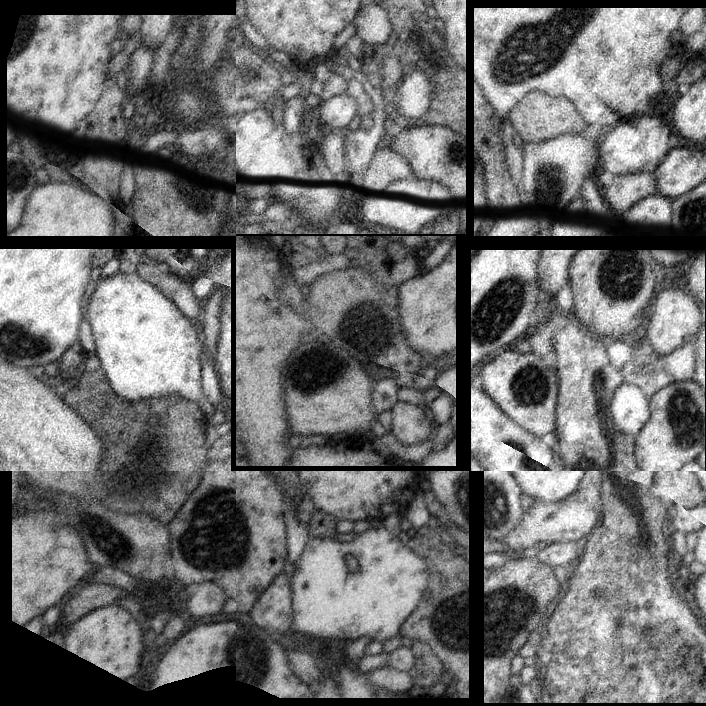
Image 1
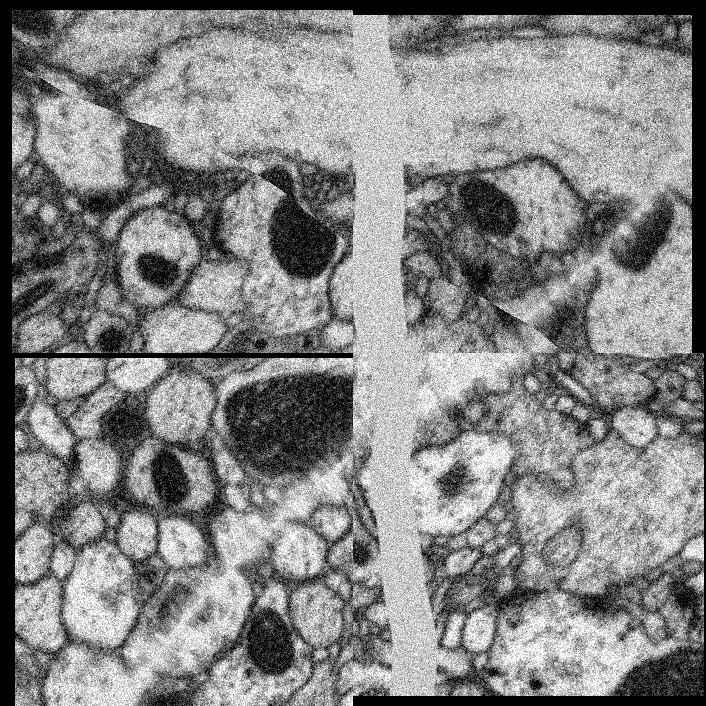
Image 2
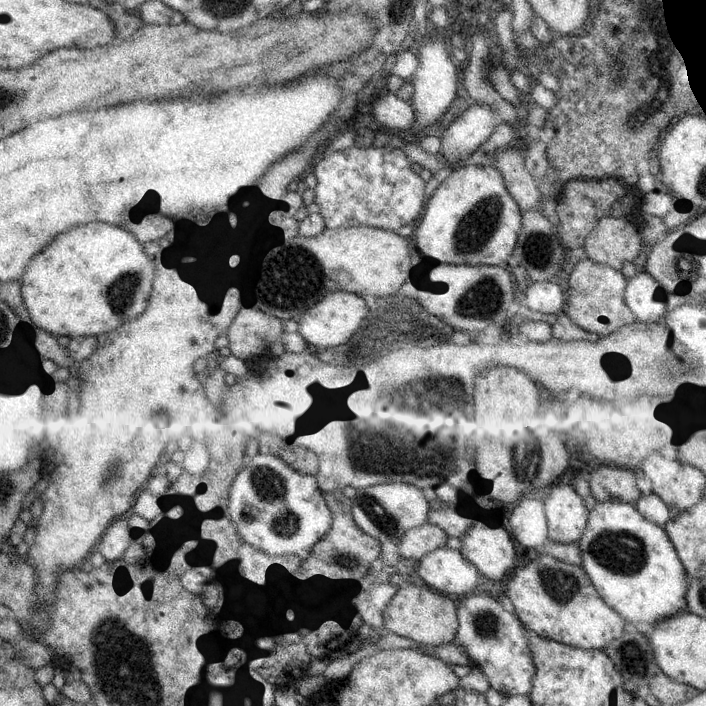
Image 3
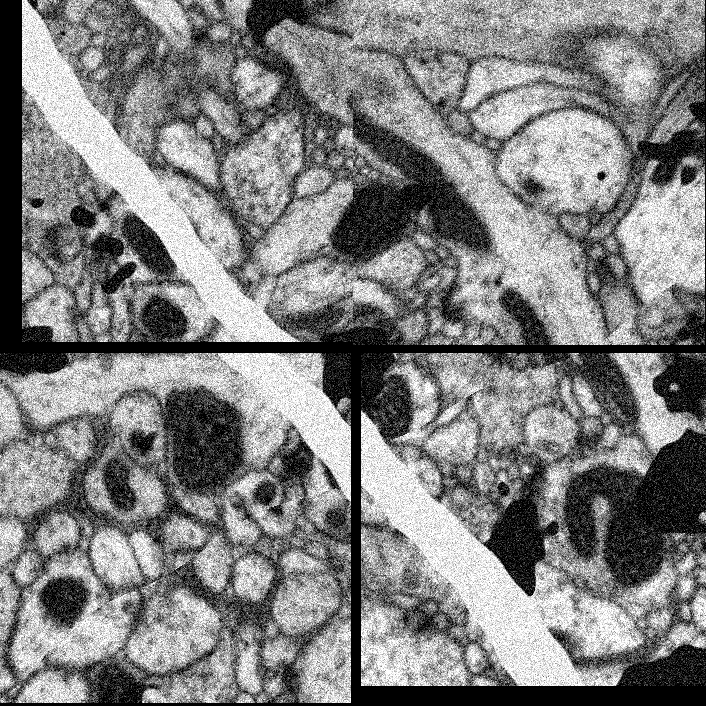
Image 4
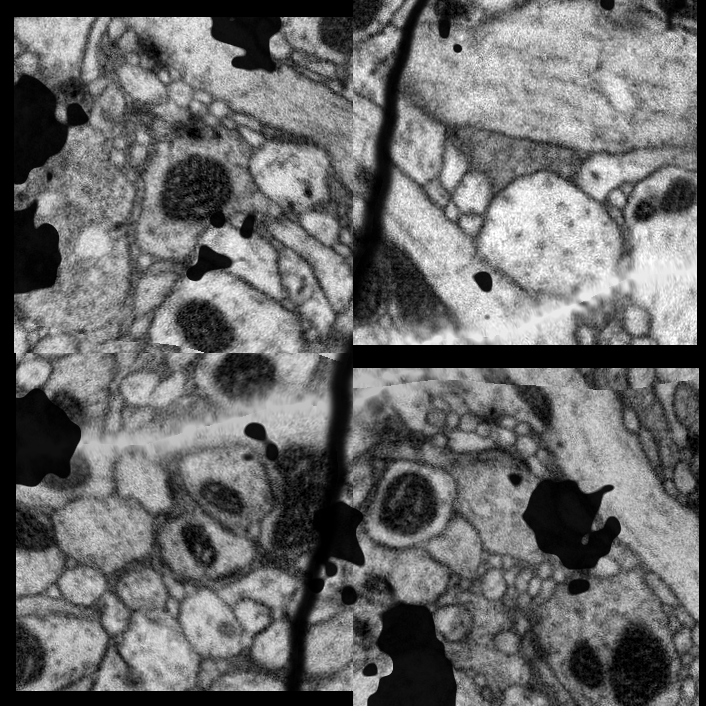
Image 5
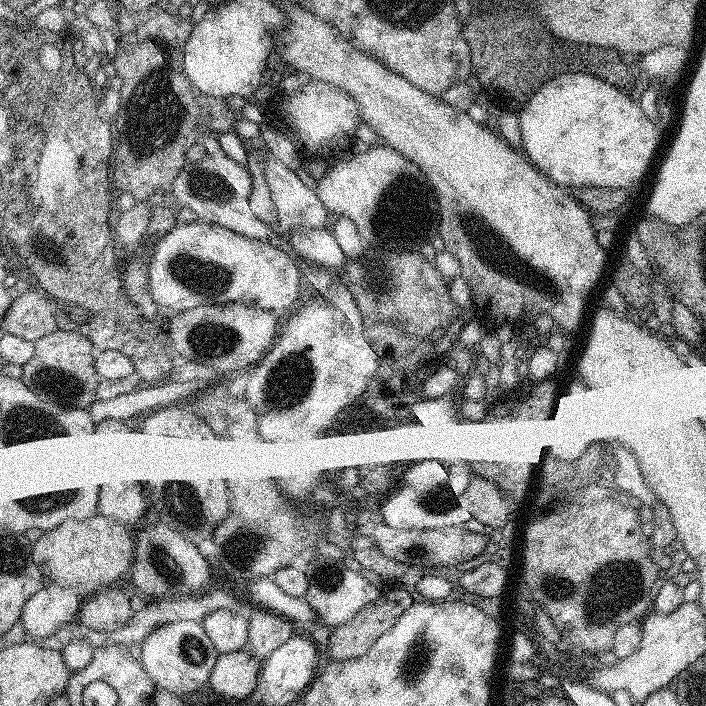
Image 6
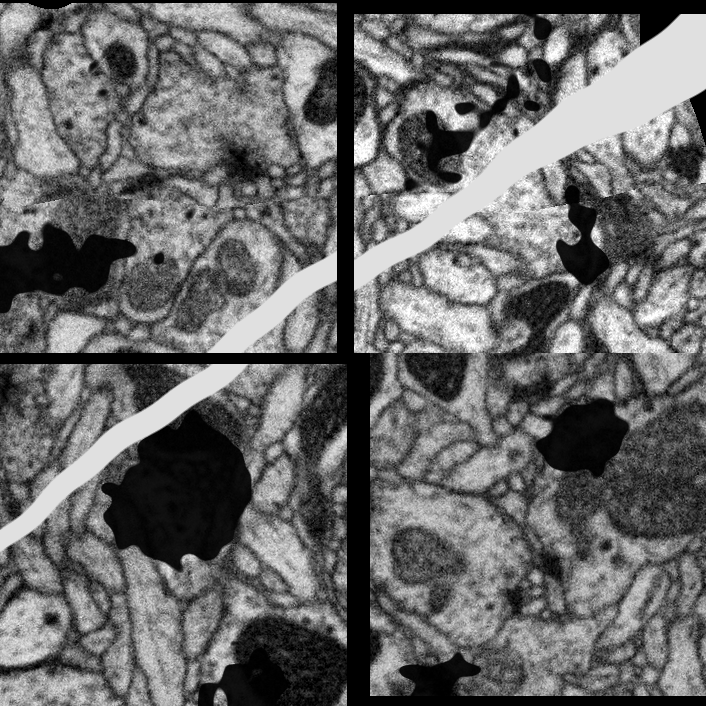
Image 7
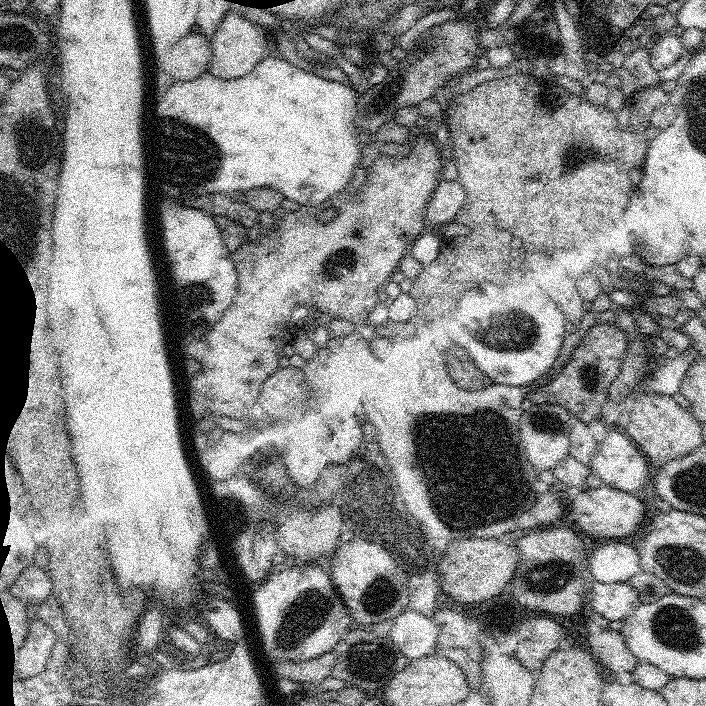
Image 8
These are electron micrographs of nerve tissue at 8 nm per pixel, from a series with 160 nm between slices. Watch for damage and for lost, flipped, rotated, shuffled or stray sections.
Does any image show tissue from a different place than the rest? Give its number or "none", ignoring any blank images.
7

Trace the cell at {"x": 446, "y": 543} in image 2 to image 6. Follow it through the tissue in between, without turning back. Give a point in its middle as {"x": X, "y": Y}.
{"x": 481, "y": 501}

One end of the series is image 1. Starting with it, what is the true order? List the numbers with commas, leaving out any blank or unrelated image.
1, 6, 5, 4, 3, 8, 2

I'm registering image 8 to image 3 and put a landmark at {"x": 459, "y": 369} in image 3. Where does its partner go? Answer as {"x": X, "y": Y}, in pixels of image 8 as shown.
{"x": 443, "y": 537}

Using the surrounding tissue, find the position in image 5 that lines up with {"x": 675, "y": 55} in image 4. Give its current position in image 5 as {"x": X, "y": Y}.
{"x": 612, "y": 110}

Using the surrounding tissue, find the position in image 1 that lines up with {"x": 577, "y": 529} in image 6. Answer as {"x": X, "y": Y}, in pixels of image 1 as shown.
{"x": 293, "y": 25}

